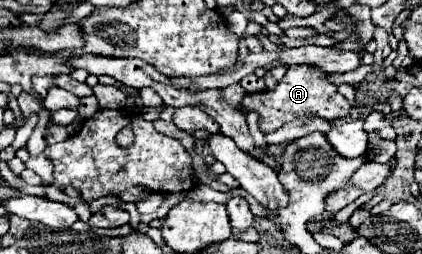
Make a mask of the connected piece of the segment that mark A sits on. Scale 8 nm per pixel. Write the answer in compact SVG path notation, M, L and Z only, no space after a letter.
M290 65L288 73L278 81L274 89L264 89L260 93L246 93L244 101L240 103L242 113L256 111L258 113L258 125L262 133L272 133L280 129L284 123L290 123L294 119L304 119L308 123L314 117L322 117L326 121L344 119L350 115L350 103L346 97L342 97L334 83L328 81L328 73L324 69L314 65Z

